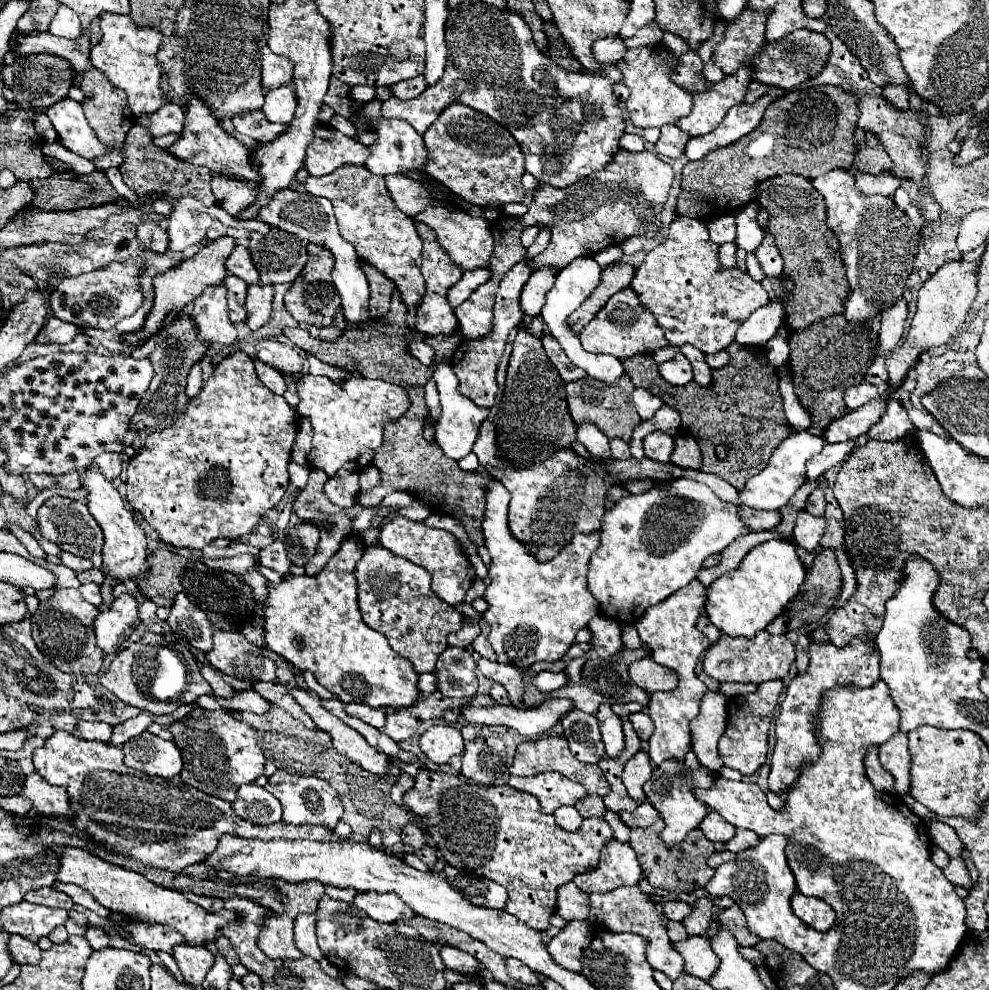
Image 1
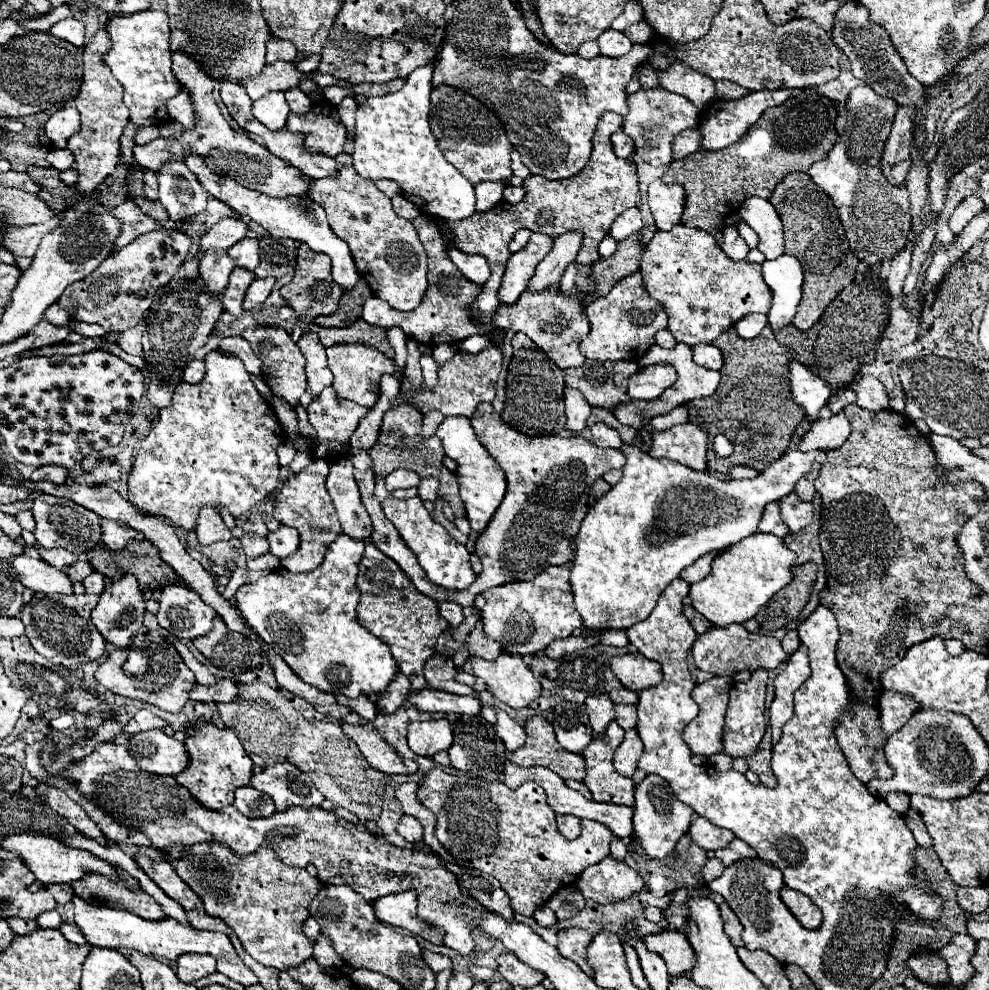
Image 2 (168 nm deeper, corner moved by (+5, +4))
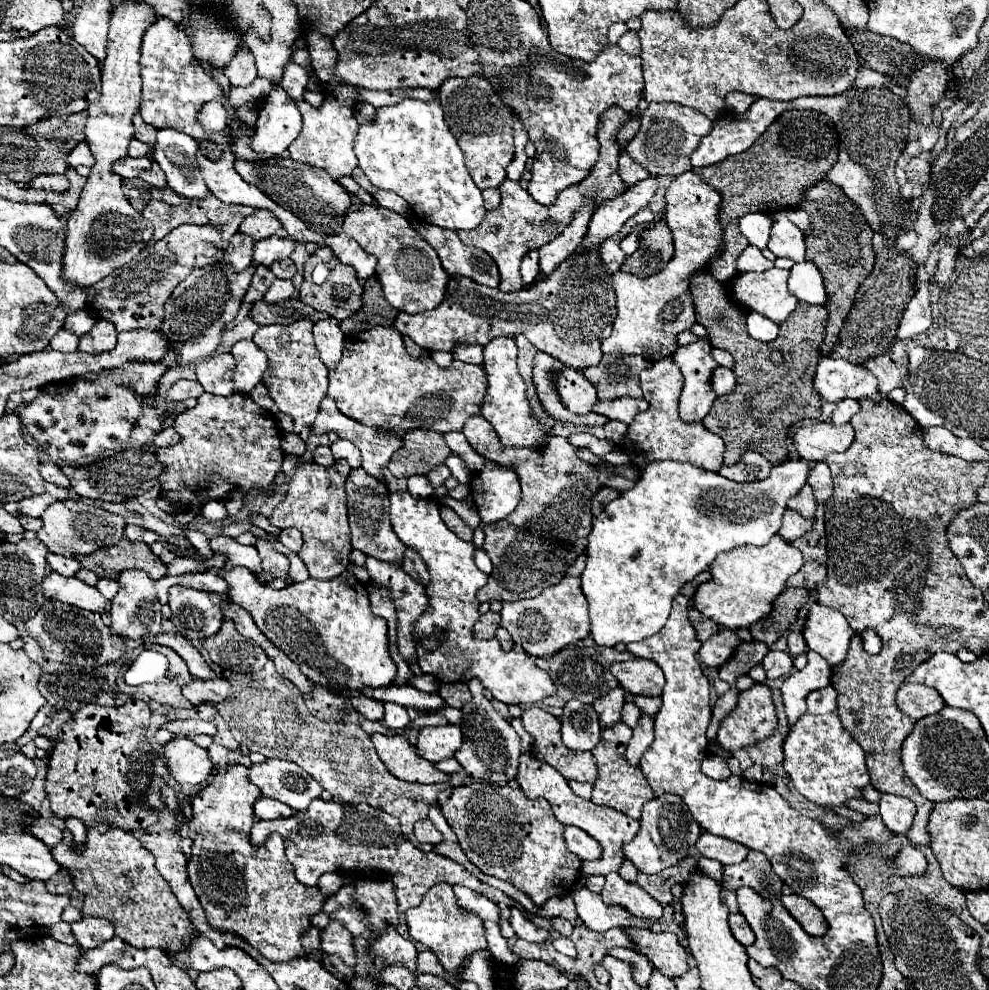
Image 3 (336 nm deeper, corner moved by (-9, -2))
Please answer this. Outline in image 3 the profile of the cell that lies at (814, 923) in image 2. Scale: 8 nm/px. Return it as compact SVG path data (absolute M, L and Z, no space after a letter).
M784 895L780 899L780 903L786 907L786 911L802 925L802 929L812 935L812 937L822 937L828 929L826 919L822 917L820 909L816 909L816 905L812 905L810 901L806 901L800 895Z

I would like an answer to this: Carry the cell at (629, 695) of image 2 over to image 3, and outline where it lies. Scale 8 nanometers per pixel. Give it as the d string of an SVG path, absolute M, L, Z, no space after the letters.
M634 697L634 703L648 715L656 715L660 705L662 705L662 699L660 697Z

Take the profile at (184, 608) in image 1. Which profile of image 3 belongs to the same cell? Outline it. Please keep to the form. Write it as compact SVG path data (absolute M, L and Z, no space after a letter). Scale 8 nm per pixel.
M170 587L168 605L172 609L170 621L174 623L176 631L182 633L188 641L210 637L218 633L222 625L222 609L206 591Z

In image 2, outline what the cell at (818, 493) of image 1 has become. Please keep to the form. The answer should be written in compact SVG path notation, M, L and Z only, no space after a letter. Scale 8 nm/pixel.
M820 463L812 465L812 471L796 483L796 489L794 489L794 491L796 491L796 495L798 495L800 499L804 499L804 501L812 501L812 497L814 497L814 493L816 493L816 489L814 489L814 481L818 479L818 475L820 475Z

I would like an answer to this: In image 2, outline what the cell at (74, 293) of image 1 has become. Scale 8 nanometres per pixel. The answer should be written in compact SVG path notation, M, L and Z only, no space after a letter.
M152 231L120 251L112 253L88 279L72 283L68 291L58 299L60 309L64 309L72 321L88 321L102 325L106 333L120 333L134 327L150 309L156 289L164 287L178 265L190 251L190 239L180 231Z

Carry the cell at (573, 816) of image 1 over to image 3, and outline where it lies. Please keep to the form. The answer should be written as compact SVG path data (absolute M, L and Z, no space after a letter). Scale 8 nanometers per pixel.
M566 827L564 841L566 841L568 849L574 855L578 855L582 861L596 861L602 857L600 845L588 833L582 833L582 829L578 829L578 827Z

